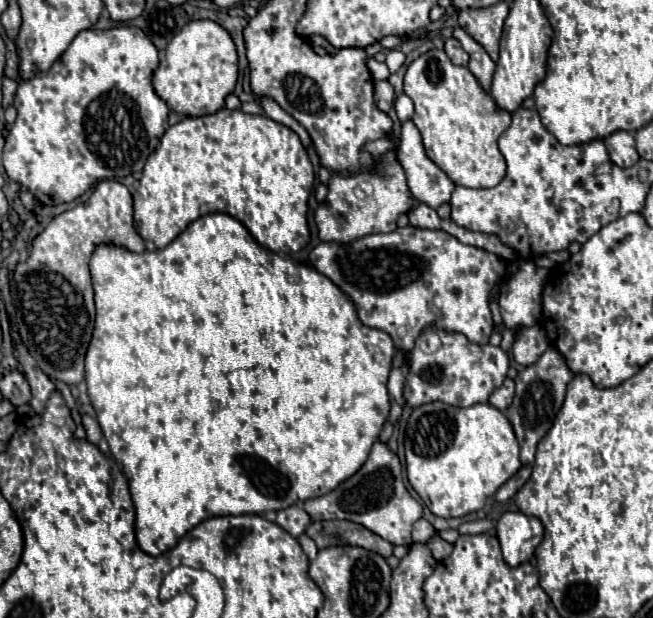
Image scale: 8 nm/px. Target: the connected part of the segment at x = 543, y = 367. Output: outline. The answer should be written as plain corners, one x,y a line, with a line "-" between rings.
548,348
540,356
538,362
526,366
516,376
516,396
514,396
514,402
508,408
508,420
512,422
516,438
518,438
518,444
520,444
520,460
522,460
522,464
532,464
534,462
536,444
552,428
552,422
556,418
556,410
562,408
566,386
568,386
568,382
572,378
574,378
574,374
566,368
566,362
562,360
562,354
556,352
554,348

